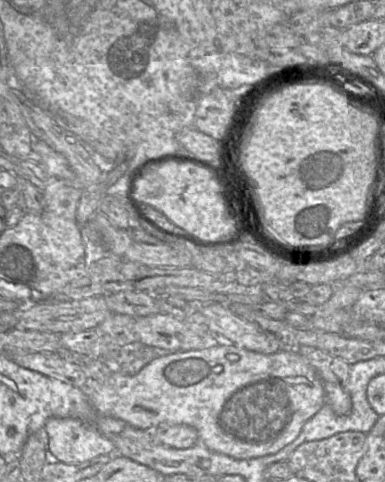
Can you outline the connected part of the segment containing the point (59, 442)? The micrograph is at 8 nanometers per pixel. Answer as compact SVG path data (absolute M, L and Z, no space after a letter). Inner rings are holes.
M51 418L43 429L48 435L48 452L60 463L79 464L116 452L114 443L93 424L78 419Z

